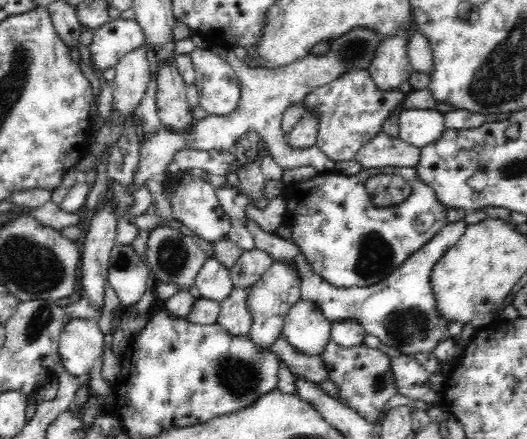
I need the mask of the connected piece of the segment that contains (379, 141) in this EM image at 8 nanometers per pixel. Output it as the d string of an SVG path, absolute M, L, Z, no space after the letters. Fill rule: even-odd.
M381 129L371 141L361 146L356 161L362 169L415 167L419 161L419 148L398 137L391 137Z

